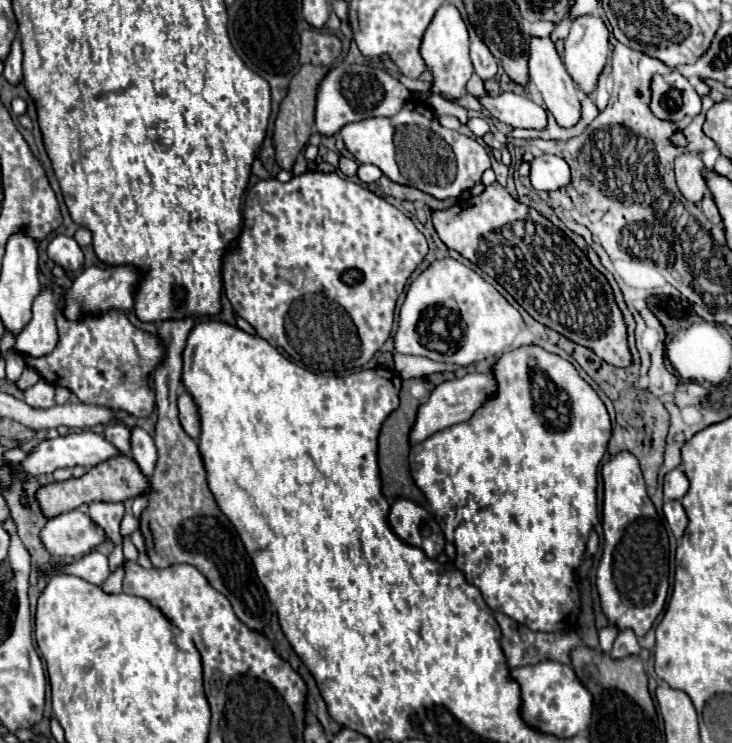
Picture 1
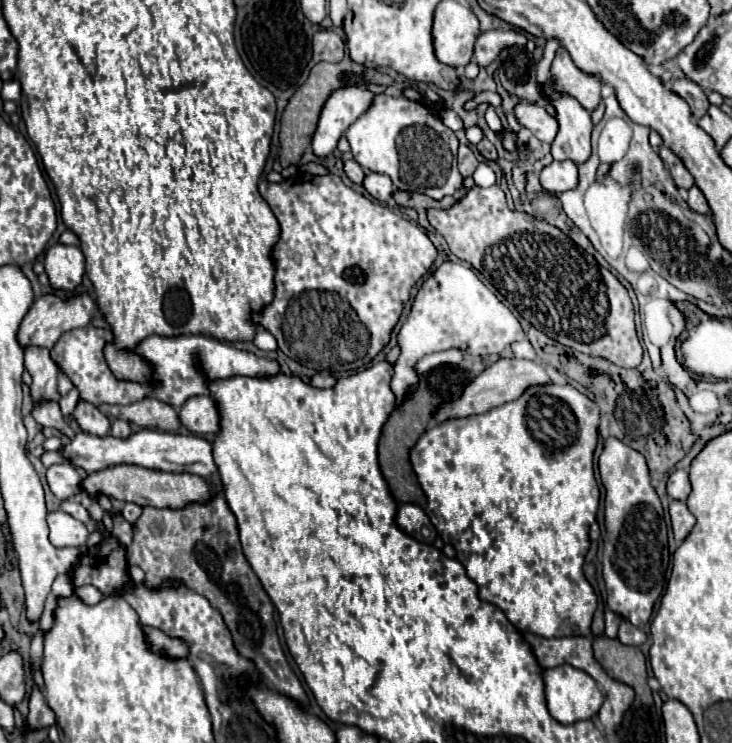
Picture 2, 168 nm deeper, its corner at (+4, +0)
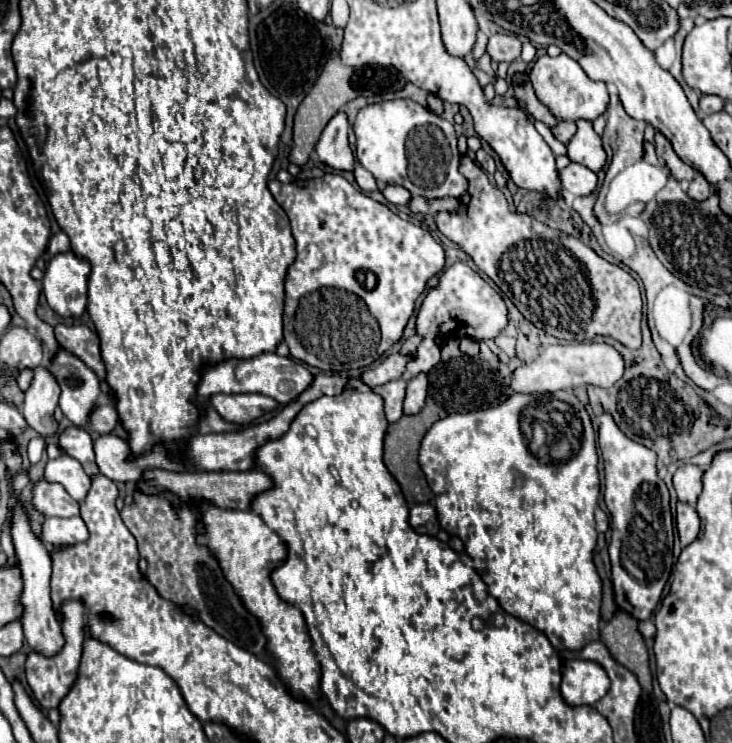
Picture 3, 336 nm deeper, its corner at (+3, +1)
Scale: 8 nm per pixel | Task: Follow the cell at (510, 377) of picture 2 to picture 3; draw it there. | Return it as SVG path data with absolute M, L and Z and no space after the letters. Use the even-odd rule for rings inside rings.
M569 343L551 345L535 361L521 363L509 379L513 393L555 393L559 389L573 389L581 385L611 387L623 375L621 355L607 343Z

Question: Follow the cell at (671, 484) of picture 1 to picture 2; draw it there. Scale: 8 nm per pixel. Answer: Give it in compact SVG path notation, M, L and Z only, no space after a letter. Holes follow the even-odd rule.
M678 468L676 472L670 474L668 478L668 494L674 500L686 500L690 496L690 480L688 480L688 470Z

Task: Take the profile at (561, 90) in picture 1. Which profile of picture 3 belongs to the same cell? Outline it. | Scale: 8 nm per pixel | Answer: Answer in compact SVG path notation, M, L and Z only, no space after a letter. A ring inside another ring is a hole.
M579 119L575 123L577 123L577 133L567 143L567 157L573 163L581 163L597 173L607 159L601 147L601 137L593 131L593 125L589 121Z

